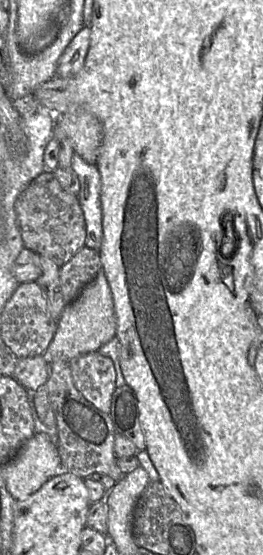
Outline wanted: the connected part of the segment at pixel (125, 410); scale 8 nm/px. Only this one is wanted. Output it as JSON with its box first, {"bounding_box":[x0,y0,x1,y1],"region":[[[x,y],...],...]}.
{"bounding_box":[110,384,146,451],"region":[[[127,384],[116,388],[113,392],[110,416],[116,434],[132,441],[138,451],[146,450],[145,437],[139,419],[138,401]]]}

